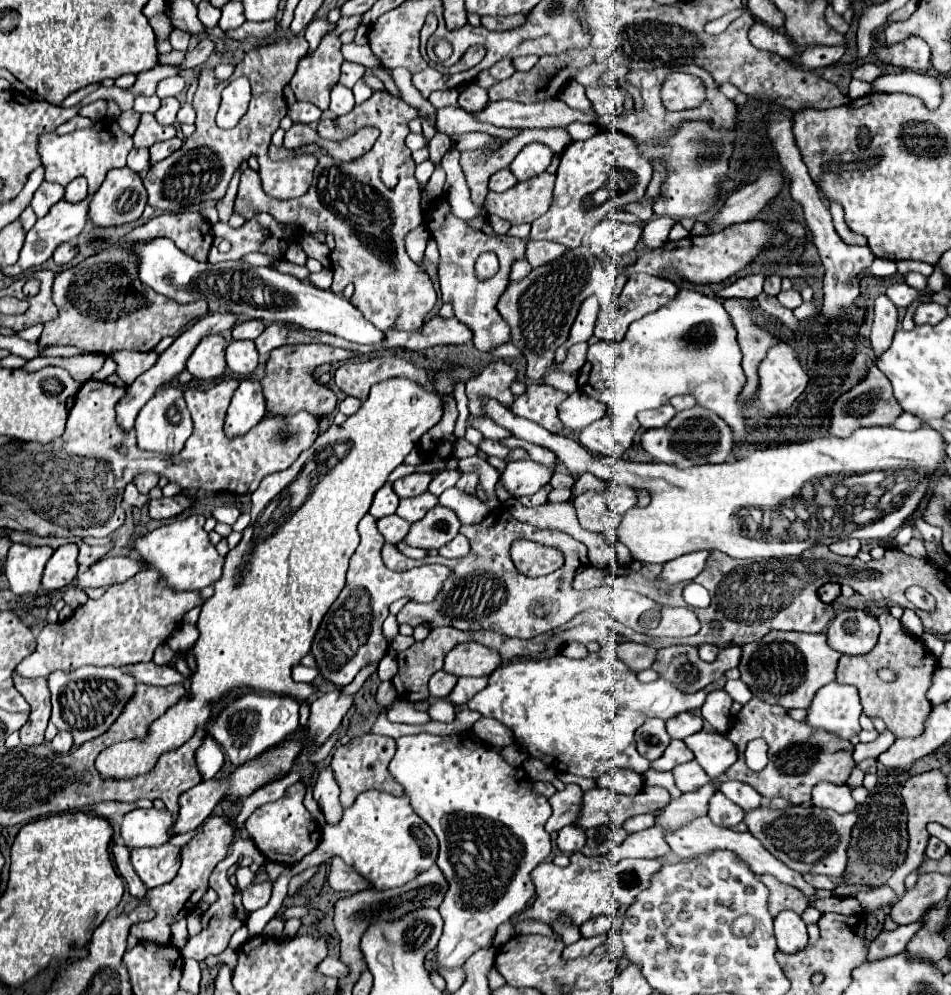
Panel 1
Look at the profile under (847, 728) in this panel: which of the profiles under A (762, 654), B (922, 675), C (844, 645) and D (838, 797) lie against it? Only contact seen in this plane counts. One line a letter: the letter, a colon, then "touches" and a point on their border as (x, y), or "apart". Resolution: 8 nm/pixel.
A: touches (817, 692)
B: touches (857, 691)
C: apart
D: apart

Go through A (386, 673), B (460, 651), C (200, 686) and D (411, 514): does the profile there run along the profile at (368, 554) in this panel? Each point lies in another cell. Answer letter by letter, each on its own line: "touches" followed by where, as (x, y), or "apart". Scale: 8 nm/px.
A: touches (382, 657)
B: apart
C: touches (325, 614)
D: apart

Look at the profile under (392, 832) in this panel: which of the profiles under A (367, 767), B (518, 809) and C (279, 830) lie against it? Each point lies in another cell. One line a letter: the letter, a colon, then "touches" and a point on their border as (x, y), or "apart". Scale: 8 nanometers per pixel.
A: touches (374, 789)
B: touches (425, 823)
C: touches (309, 852)

